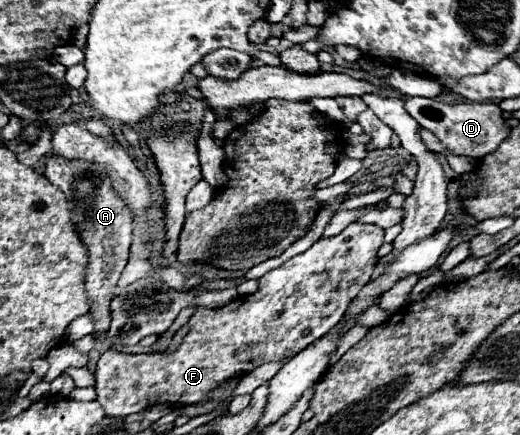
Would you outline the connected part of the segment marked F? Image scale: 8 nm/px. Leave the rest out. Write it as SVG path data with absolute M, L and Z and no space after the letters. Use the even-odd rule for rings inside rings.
M352 222L338 236L322 238L304 254L298 254L284 262L280 268L270 270L262 276L260 288L256 294L246 298L236 298L230 304L208 310L200 308L192 318L192 330L184 336L184 342L174 354L122 354L108 350L102 354L96 366L96 400L104 408L108 416L128 416L134 412L142 412L156 404L198 404L208 398L208 394L232 378L240 378L264 362L280 362L284 358L292 358L302 348L322 338L330 328L334 328L344 312L348 302L360 292L364 284L368 284L374 266L378 264L378 250L384 244L382 228L376 224Z

